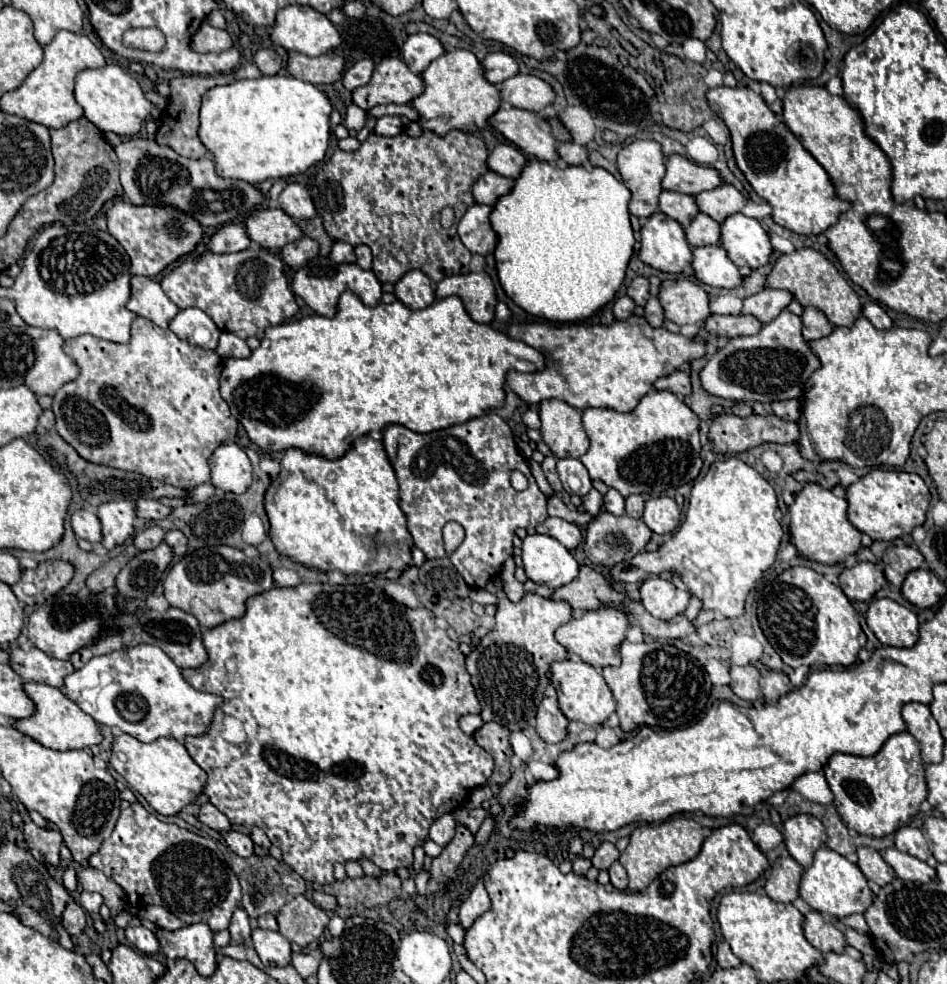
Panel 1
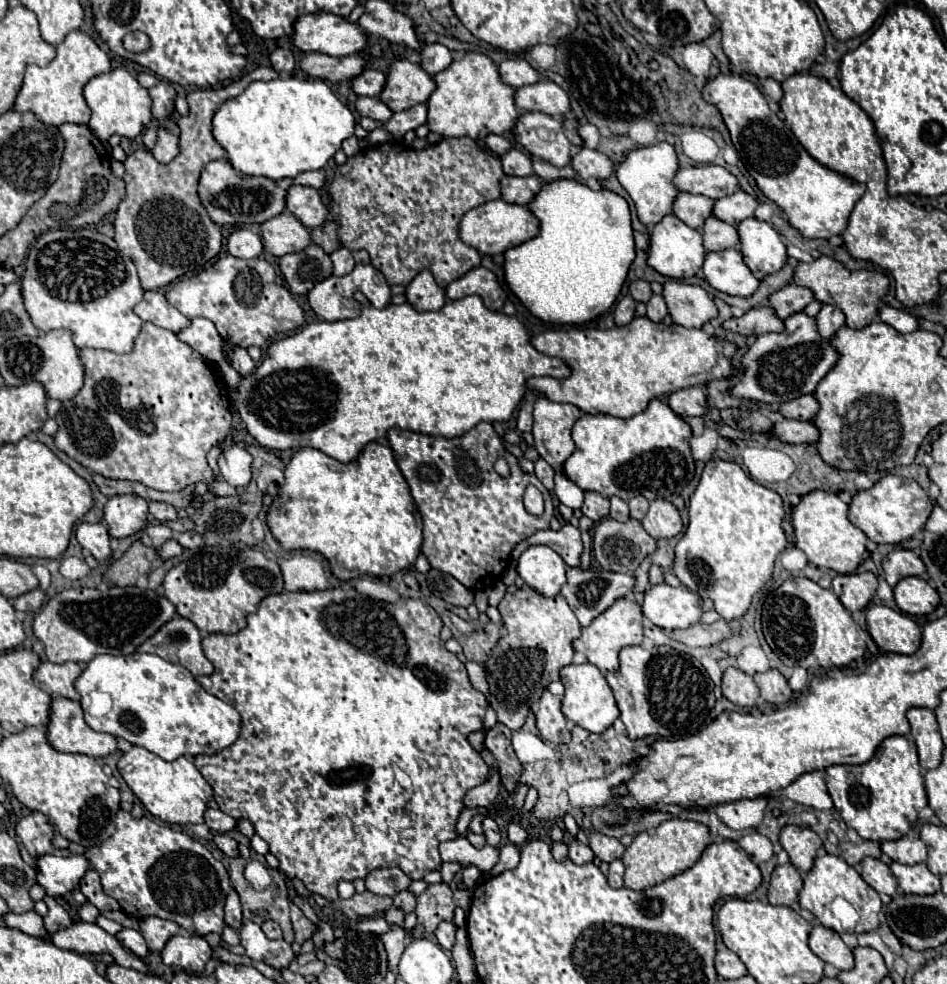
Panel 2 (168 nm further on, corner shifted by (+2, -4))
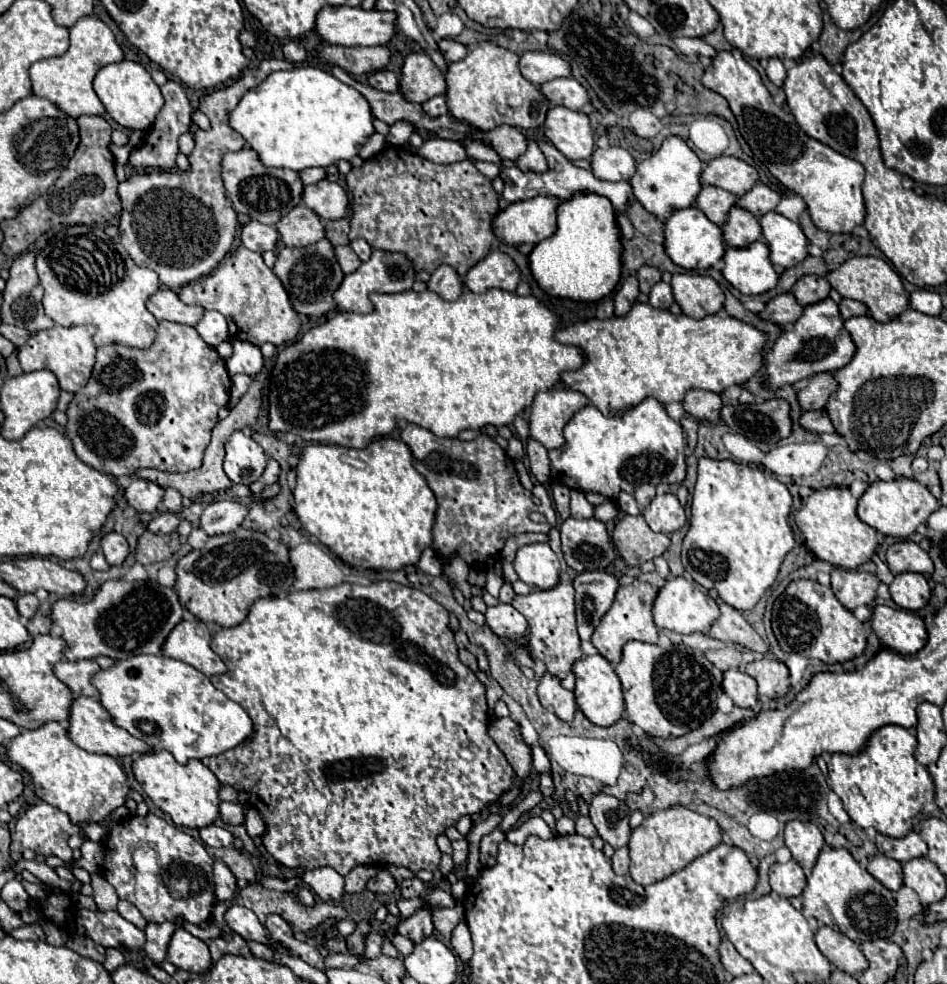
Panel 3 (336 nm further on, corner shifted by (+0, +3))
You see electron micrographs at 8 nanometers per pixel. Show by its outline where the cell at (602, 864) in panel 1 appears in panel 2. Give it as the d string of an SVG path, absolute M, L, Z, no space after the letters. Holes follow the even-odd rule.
M599 832L589 834L589 846L591 846L593 854L597 858L601 858L603 862L613 862L613 860L621 858L623 852L625 852L625 846L617 838L605 836L605 834L599 834Z

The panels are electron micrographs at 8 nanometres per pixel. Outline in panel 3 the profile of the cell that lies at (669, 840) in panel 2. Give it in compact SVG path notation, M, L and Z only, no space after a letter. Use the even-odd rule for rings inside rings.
M669 807L663 811L655 811L647 815L643 823L631 833L631 841L627 845L631 857L629 875L639 885L657 883L669 877L671 873L681 871L693 859L707 853L719 843L721 843L721 829L715 819L705 817L687 807Z

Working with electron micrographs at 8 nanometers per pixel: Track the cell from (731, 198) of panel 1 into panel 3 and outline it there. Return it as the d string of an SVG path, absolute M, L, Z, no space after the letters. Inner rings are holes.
M755 183L745 195L741 195L739 199L737 199L737 207L743 207L745 211L749 211L749 213L753 213L755 217L761 217L761 215L765 215L765 213L769 213L769 211L773 211L775 209L775 205L779 203L779 193L775 193L773 189L769 189L767 185L763 185L763 183Z

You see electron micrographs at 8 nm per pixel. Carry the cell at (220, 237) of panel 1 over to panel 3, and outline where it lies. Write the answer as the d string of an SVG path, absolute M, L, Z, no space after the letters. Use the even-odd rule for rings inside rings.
M249 221L241 231L241 241L247 249L263 253L269 249L275 249L275 243L279 239L279 233L275 227L263 225L259 221Z

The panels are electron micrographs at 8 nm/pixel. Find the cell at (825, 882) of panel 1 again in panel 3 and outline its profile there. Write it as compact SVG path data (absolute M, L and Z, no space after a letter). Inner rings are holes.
M825 849L819 853L819 859L807 877L807 887L803 891L803 915L815 917L819 923L837 931L847 931L845 935L859 943L887 939L893 935L897 925L891 891L865 869L861 869L847 849Z

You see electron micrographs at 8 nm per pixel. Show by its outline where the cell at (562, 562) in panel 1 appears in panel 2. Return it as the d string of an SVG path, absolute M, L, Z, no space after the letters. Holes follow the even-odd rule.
M529 546L517 560L517 574L543 596L557 596L565 578L563 558L549 546Z

